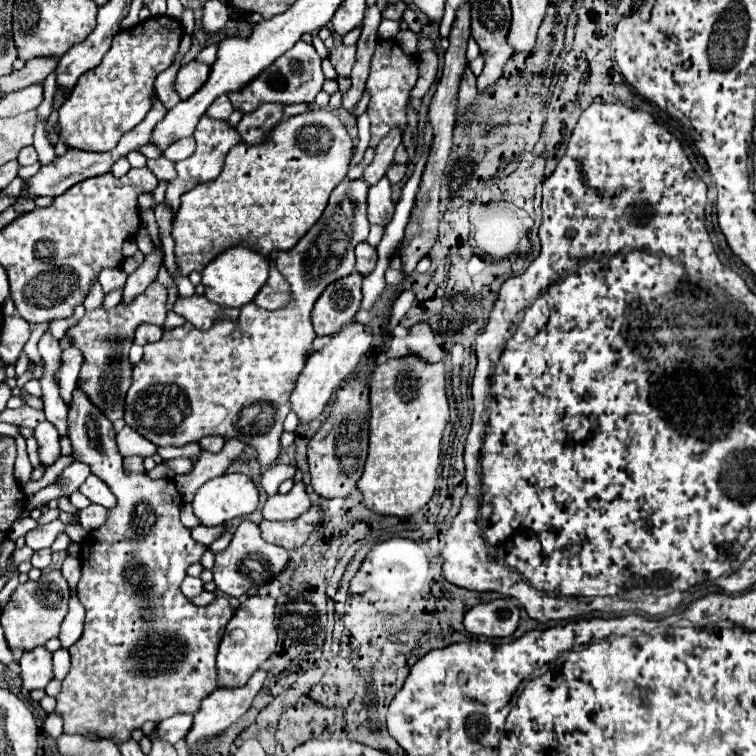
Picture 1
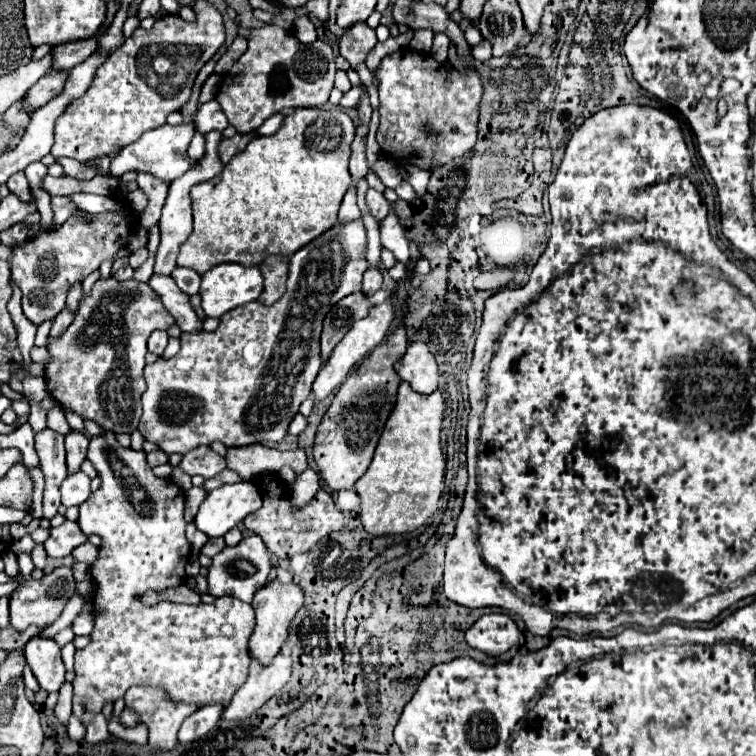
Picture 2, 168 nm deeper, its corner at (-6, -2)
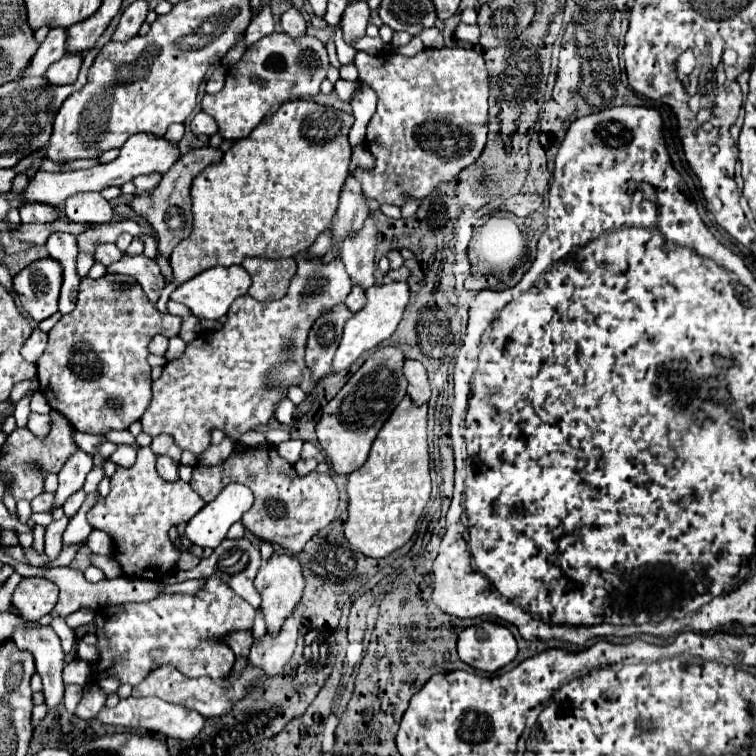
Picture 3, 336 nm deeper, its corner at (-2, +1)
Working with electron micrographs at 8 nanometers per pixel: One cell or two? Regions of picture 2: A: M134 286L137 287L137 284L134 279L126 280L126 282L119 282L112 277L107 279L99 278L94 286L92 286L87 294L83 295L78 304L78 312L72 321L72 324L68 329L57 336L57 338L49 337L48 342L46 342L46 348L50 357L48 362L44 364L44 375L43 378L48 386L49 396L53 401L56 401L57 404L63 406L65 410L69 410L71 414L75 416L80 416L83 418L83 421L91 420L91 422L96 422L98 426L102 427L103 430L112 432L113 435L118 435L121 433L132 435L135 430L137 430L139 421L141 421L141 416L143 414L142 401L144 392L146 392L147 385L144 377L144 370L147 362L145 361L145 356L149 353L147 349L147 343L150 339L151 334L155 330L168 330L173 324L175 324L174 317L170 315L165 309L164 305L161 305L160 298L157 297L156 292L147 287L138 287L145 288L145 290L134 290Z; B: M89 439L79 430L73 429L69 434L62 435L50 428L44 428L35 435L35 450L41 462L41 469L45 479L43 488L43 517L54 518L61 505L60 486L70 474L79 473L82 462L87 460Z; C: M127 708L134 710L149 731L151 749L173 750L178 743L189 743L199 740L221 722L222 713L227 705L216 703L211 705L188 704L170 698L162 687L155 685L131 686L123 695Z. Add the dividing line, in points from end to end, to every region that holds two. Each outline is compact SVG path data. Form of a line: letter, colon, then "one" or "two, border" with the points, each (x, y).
A: one
B: two, border (65, 435), (64, 468), (69, 474)
C: two, border (203, 706), (191, 713), (181, 723), (176, 735), (176, 739), (179, 742)

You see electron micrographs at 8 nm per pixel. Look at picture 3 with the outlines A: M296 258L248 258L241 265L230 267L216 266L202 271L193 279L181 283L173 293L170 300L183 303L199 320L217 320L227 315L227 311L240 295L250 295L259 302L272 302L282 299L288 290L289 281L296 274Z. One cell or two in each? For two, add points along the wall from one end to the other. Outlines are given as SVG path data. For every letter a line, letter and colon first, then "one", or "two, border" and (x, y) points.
A: two, border (240, 266), (250, 278), (247, 293)

